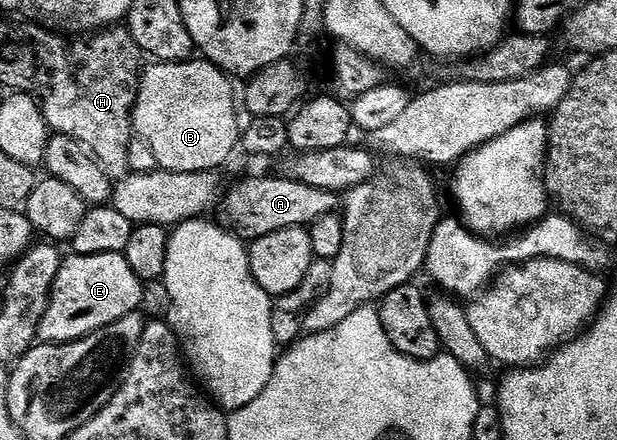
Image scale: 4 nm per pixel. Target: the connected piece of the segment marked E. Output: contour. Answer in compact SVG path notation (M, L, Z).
M122 253L68 256L53 283L49 307L45 311L45 319L41 319L39 341L66 343L88 337L117 319L136 312L143 301L143 289L144 282L133 275L133 267L129 267Z

